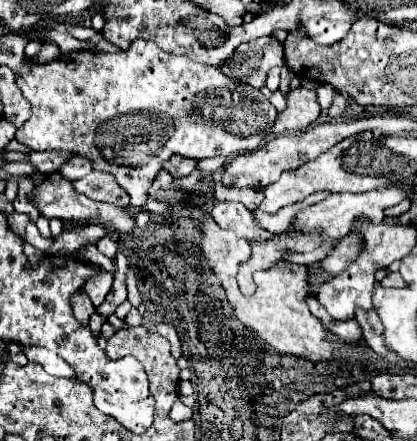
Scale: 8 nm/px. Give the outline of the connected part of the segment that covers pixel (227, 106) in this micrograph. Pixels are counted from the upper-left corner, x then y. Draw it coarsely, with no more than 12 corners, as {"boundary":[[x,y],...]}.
{"boundary":[[144,39],[26,61],[16,139],[112,171],[258,149],[258,89]]}

